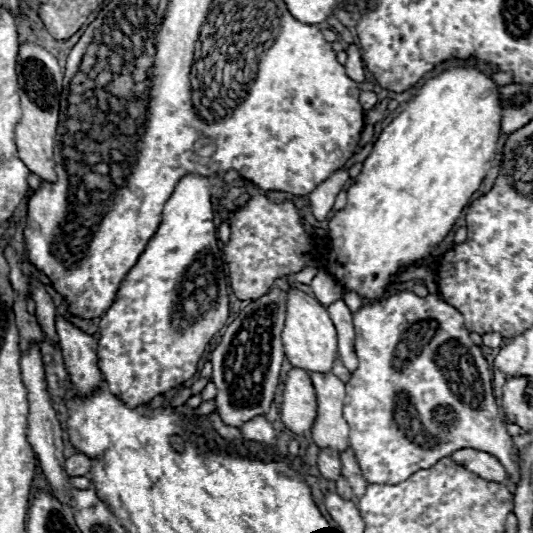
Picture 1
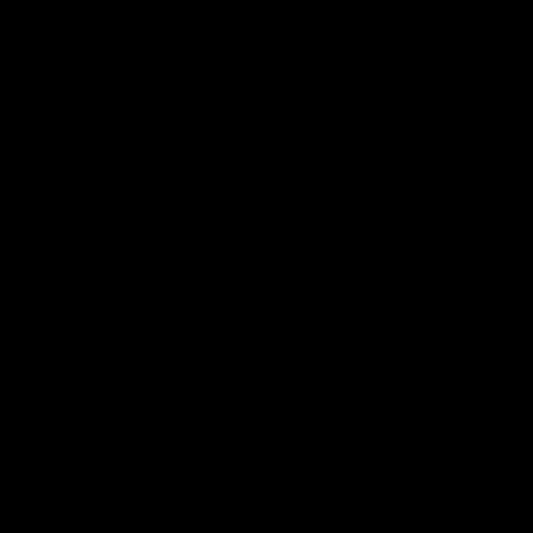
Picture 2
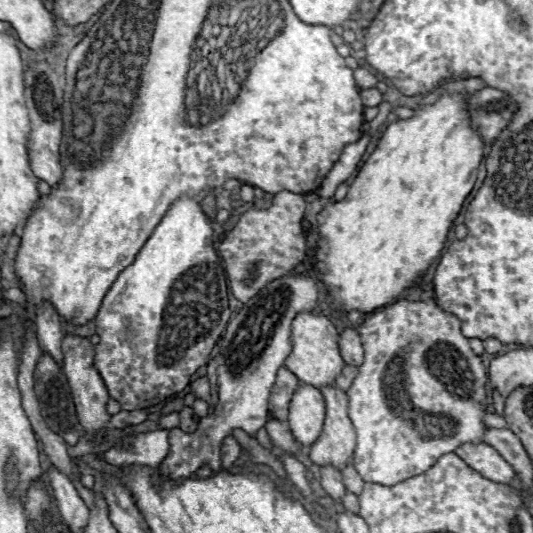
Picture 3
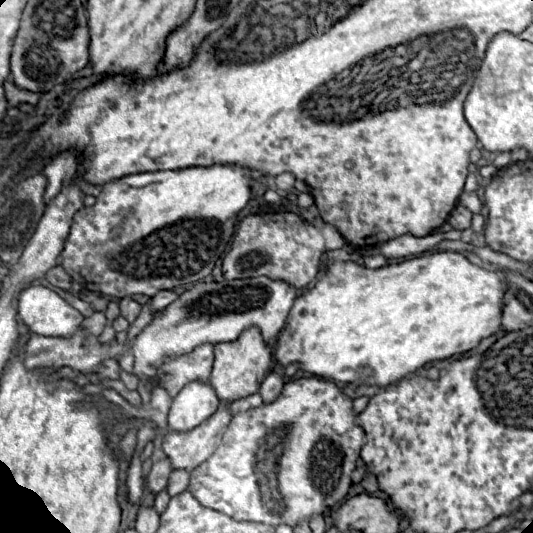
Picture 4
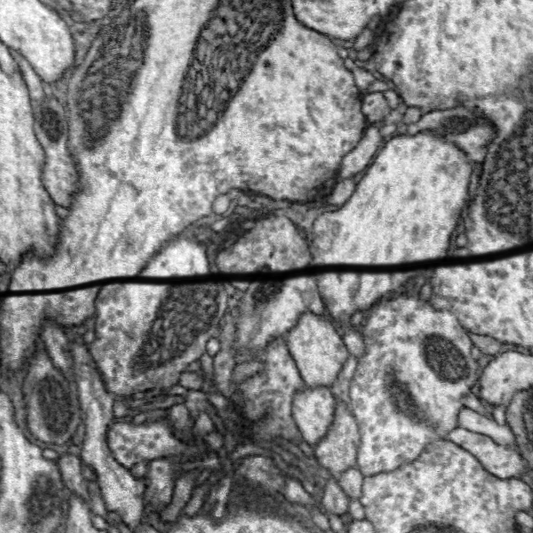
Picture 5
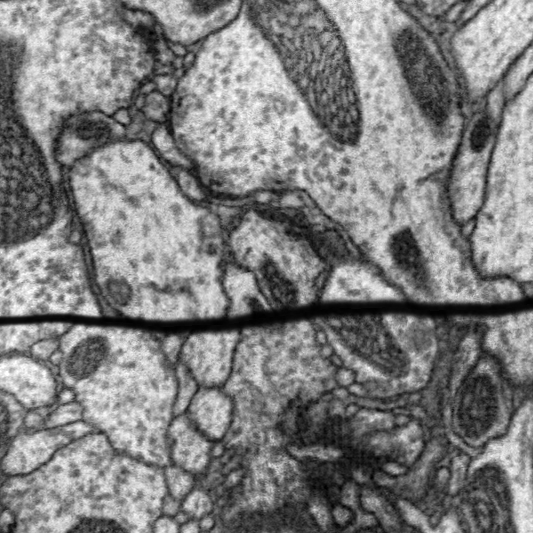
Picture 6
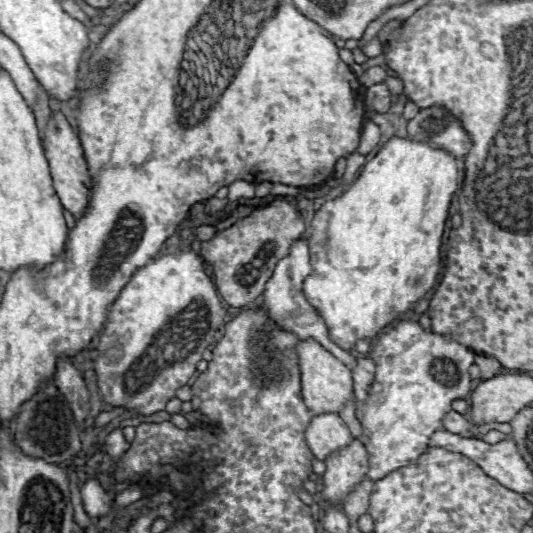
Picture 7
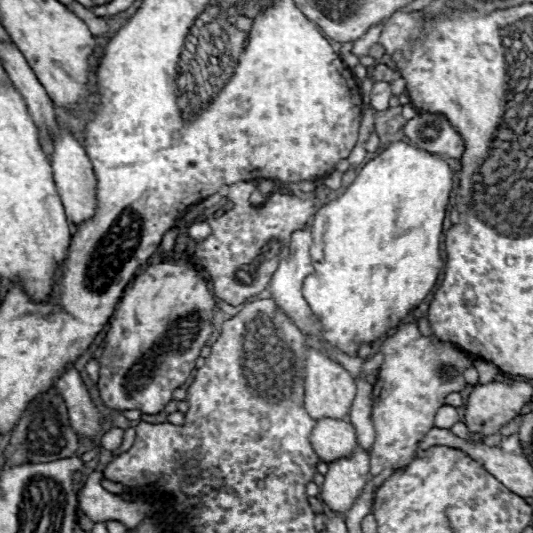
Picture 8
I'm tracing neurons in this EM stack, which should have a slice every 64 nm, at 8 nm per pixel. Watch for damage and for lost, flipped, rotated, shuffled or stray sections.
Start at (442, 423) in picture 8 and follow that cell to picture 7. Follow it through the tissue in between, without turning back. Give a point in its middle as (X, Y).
(456, 423)

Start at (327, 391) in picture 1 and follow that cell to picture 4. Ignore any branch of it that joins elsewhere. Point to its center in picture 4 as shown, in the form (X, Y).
(187, 450)

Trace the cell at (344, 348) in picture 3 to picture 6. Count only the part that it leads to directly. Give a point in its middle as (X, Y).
(171, 344)

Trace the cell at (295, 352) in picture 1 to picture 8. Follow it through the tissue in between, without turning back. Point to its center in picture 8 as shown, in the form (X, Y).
(329, 389)

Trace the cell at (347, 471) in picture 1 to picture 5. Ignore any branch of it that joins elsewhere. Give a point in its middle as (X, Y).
(351, 481)

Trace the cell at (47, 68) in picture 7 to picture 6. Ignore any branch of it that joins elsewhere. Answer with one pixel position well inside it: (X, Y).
(483, 49)

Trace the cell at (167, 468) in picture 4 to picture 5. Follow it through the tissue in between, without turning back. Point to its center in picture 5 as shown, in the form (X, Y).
(335, 500)

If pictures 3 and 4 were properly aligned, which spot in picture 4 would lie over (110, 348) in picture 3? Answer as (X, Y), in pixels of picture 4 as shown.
(97, 216)

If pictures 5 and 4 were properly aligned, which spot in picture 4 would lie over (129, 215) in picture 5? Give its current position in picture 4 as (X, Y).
(208, 128)

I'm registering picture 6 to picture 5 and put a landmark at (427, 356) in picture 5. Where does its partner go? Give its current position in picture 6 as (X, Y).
(103, 352)

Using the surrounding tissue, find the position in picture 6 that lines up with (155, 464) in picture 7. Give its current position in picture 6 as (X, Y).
(376, 453)

